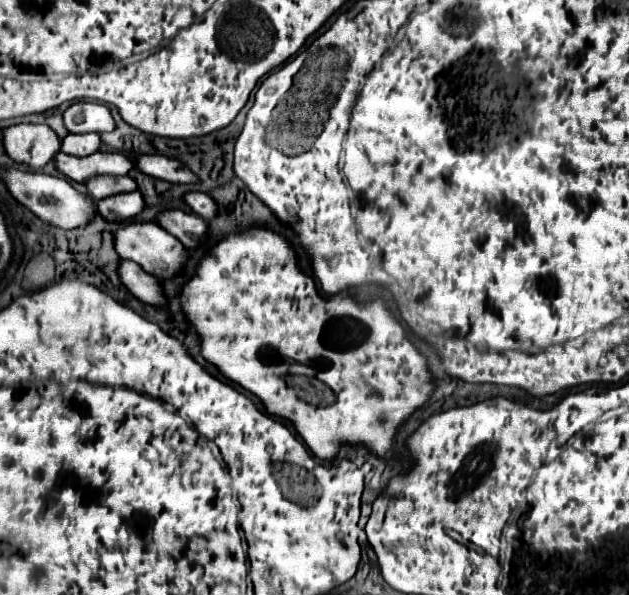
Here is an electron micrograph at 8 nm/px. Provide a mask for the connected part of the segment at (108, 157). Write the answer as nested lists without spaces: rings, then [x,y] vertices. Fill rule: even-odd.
[[[59,152],[55,156],[55,162],[61,174],[79,184],[85,184],[95,176],[125,176],[133,168],[133,162],[119,152],[95,152],[87,158],[75,158]]]

